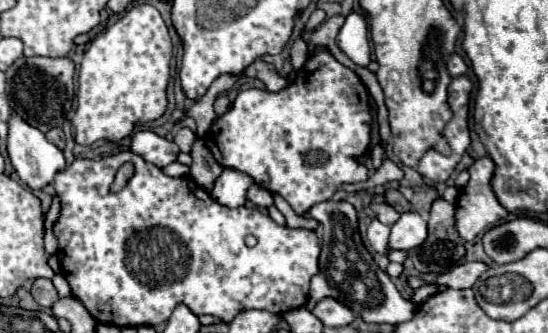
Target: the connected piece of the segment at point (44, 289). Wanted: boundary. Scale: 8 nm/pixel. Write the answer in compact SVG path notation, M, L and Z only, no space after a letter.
M45 278L35 280L35 284L33 284L33 288L31 288L31 294L33 294L33 298L35 298L35 302L37 302L39 306L47 306L47 308L53 306L53 304L59 300L53 282L51 282L51 280L45 280Z

